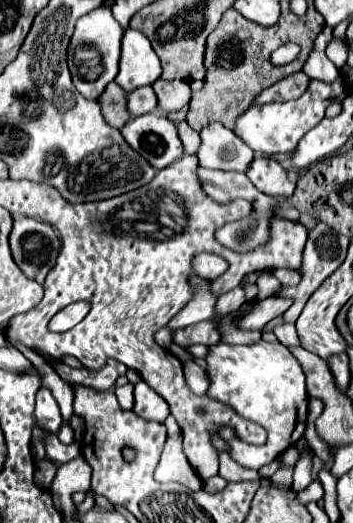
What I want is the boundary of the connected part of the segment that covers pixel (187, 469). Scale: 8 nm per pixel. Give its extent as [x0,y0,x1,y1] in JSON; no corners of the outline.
[154,416,202,490]

